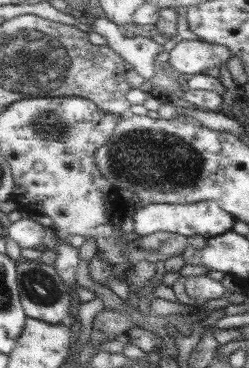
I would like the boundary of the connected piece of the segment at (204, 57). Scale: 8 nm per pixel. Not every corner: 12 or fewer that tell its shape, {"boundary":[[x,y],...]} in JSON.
{"boundary":[[181,40],[167,63],[182,77],[206,73],[230,57],[228,48]]}

